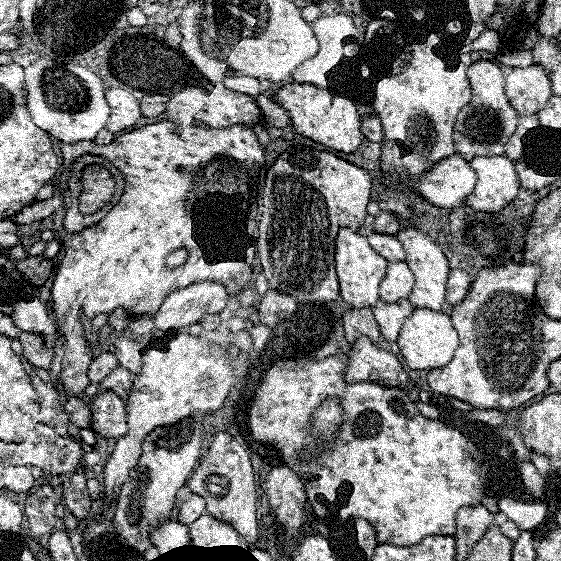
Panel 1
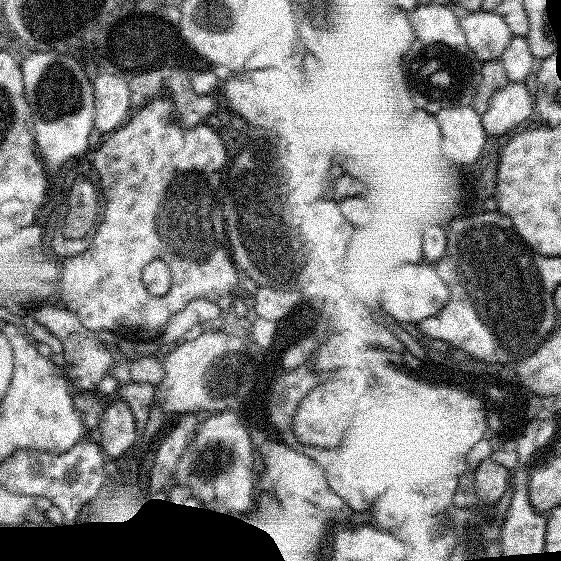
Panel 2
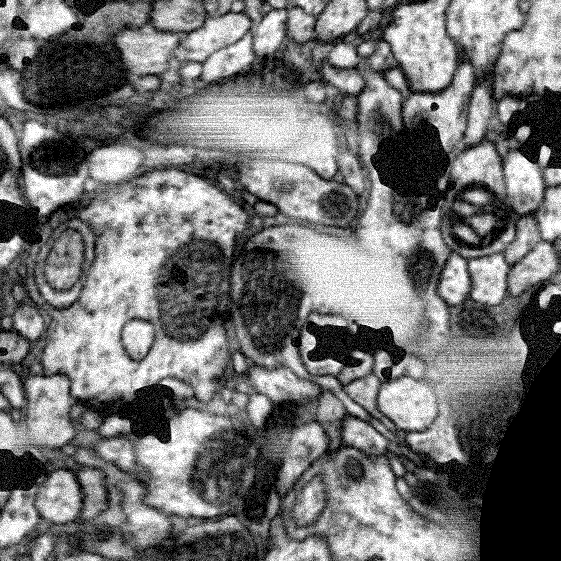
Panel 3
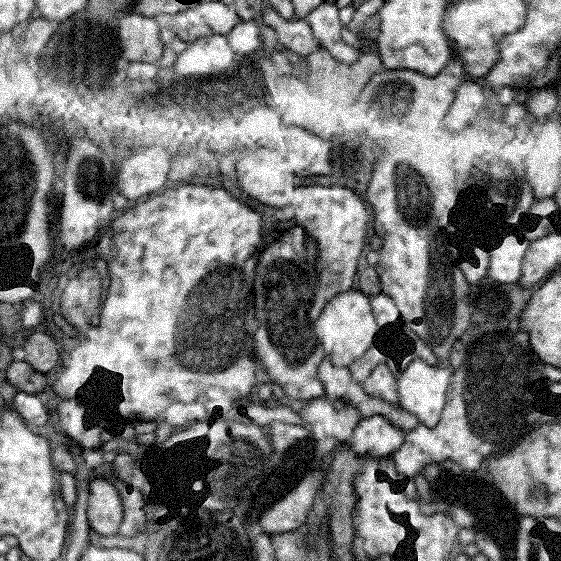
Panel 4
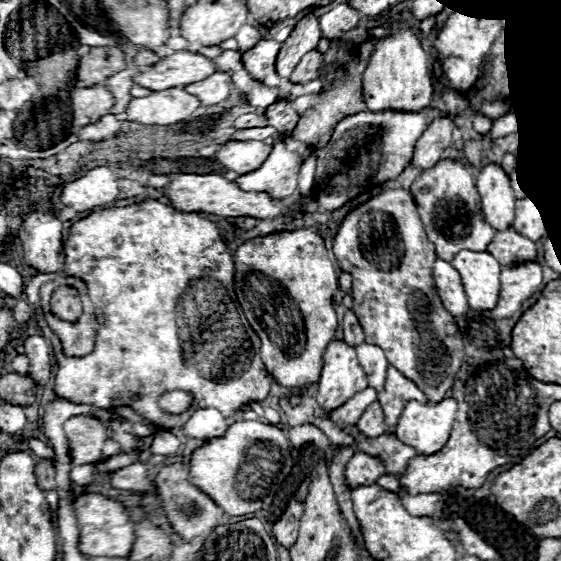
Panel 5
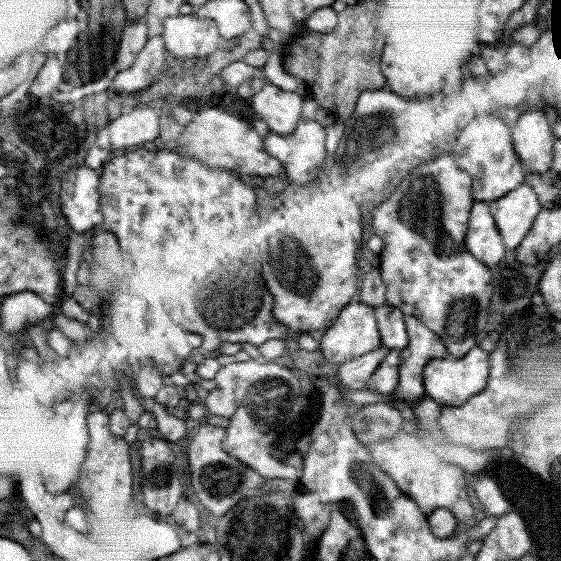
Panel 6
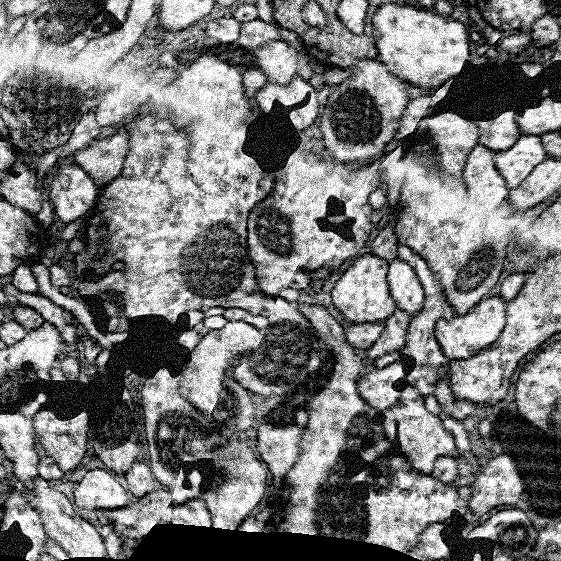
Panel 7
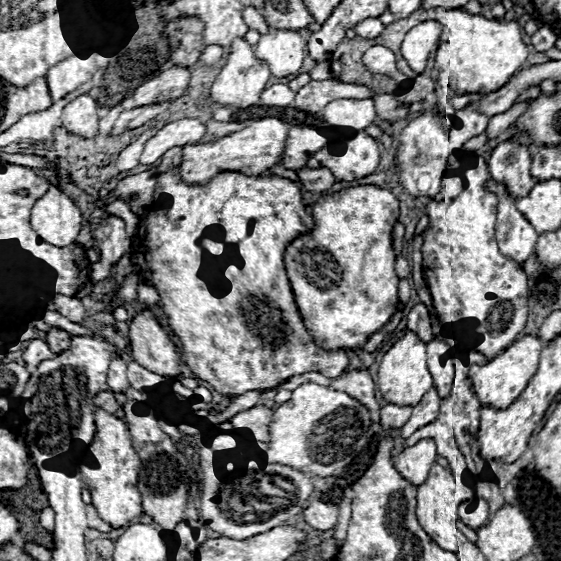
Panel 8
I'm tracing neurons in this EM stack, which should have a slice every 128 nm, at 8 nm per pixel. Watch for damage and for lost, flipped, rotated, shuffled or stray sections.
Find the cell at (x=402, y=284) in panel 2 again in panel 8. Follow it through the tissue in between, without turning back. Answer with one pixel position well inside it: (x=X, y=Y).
(x=502, y=380)

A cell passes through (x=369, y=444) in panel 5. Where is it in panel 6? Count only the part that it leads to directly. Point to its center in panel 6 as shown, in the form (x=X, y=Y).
(x=427, y=411)

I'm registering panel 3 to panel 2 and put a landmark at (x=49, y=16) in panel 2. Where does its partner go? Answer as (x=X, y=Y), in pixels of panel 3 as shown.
(x=44, y=81)

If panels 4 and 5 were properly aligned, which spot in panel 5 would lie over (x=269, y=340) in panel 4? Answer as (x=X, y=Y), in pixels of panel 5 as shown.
(x=268, y=342)

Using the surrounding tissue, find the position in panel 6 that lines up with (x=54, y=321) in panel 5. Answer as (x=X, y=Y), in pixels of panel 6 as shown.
(x=109, y=304)

